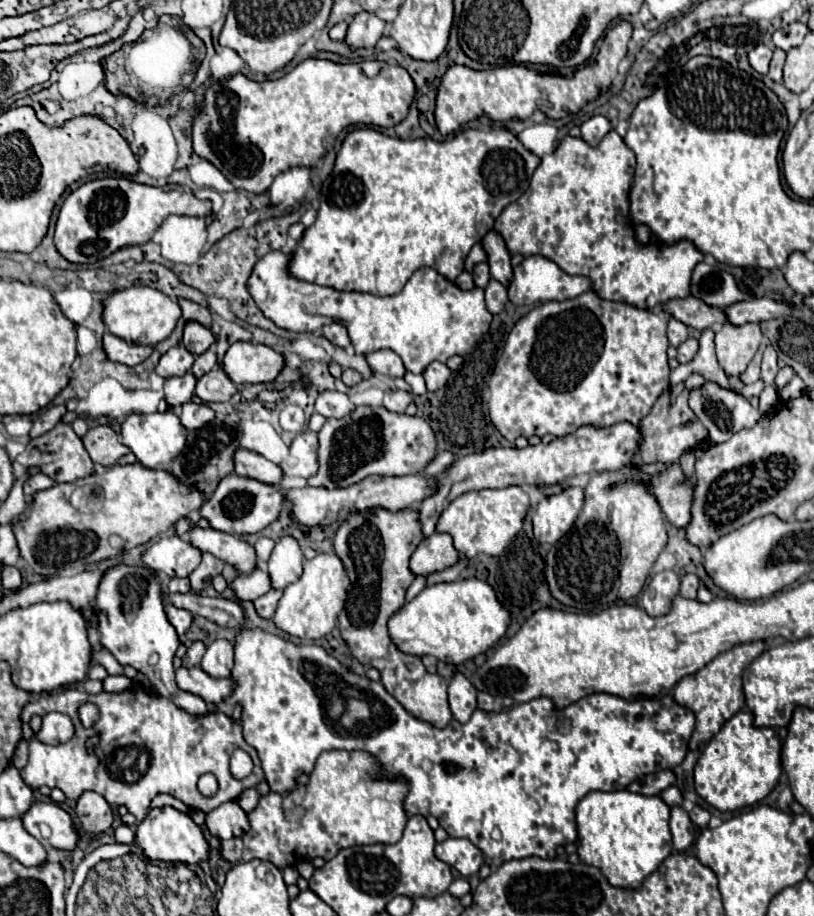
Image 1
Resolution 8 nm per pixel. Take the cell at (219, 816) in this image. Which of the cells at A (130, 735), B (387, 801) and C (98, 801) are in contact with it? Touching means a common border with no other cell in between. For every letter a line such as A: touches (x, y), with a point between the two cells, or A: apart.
A: touches (220, 805)
B: touches (240, 836)
C: apart

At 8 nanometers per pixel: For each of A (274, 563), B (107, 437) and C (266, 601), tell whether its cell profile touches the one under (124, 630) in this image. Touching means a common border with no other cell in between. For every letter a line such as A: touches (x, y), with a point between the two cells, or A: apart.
A: apart
B: apart
C: apart

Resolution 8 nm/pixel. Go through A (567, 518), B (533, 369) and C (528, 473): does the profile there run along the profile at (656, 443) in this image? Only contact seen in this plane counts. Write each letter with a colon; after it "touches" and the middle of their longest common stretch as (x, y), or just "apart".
A: apart
B: touches (652, 407)
C: touches (641, 440)

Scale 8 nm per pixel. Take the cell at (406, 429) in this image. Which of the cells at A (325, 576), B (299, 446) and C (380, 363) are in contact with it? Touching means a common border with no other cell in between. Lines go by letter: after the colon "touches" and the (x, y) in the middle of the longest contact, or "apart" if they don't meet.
A: apart
B: touches (317, 458)
C: apart

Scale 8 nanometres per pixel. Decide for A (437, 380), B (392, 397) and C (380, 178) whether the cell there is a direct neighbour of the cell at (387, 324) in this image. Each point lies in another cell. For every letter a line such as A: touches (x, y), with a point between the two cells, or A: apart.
A: touches (431, 363)
B: apart
C: touches (363, 291)

